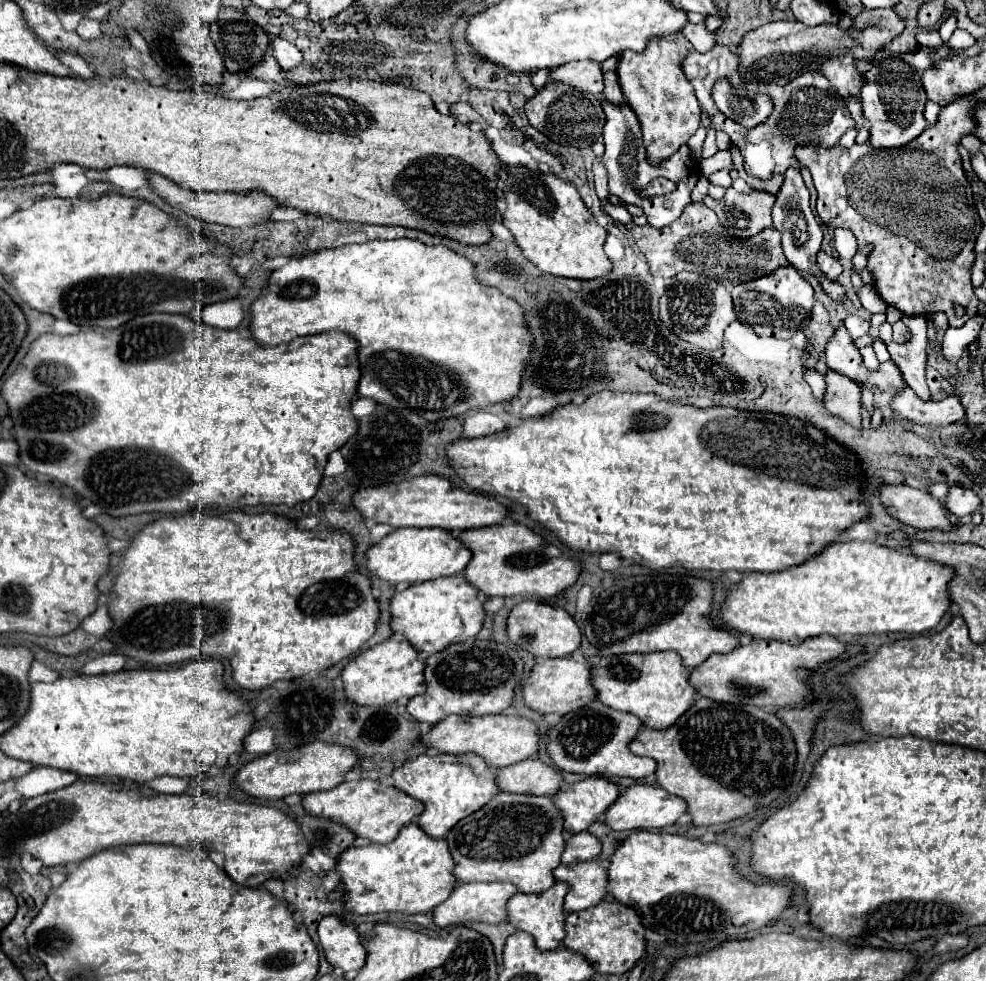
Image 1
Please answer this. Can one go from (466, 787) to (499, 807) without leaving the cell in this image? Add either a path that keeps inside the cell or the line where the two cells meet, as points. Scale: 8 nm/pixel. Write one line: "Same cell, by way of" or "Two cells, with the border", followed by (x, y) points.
Two cells, with the border (445, 839), (448, 832), (460, 820), (467, 818), (470, 814), (480, 810), (482, 806), (487, 805), (499, 791)

